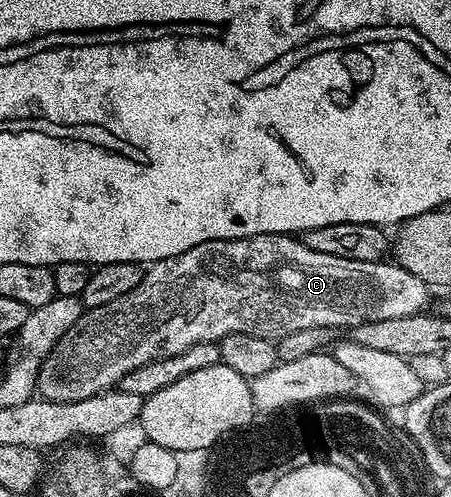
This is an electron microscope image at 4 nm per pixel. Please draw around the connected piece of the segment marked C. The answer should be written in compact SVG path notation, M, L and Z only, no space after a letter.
M258 234L248 238L222 238L213 240L205 244L197 244L189 248L189 252L181 252L177 256L169 256L160 262L152 262L143 271L141 284L133 288L133 292L125 292L125 296L117 296L117 300L112 300L109 304L101 304L92 310L84 309L82 316L57 340L57 344L49 352L49 356L43 359L39 369L39 380L37 383L37 394L44 402L72 402L73 400L85 400L94 394L102 394L103 391L118 387L123 378L129 372L149 364L153 360L162 358L172 358L177 354L183 354L193 344L202 342L214 342L218 344L222 338L230 334L252 334L278 340L289 336L289 332L301 332L301 328L323 328L329 326L338 328L350 328L369 324L373 320L394 320L397 316L413 316L424 313L428 309L427 301L430 300L432 291L427 283L422 282L413 272L401 268L394 260L384 260L381 262L366 262L365 260L345 260L345 256L329 256L329 252L313 252L298 237L289 234Z

